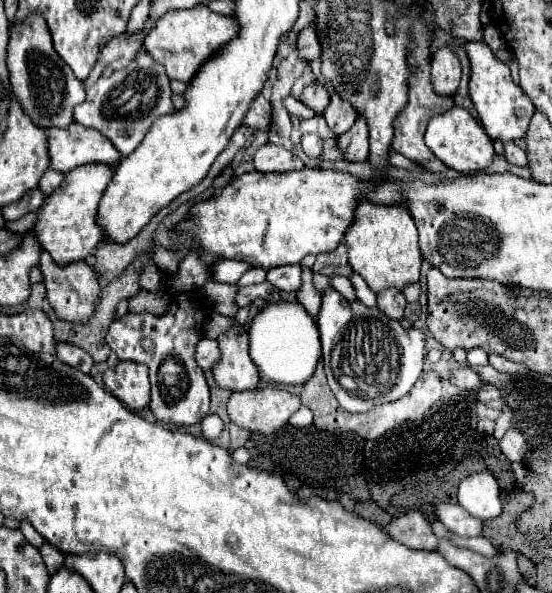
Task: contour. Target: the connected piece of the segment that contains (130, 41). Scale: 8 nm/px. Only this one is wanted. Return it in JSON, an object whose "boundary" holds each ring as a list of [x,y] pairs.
{"boundary":[[[140,29],[138,33],[122,33],[118,37],[114,37],[102,51],[100,51],[100,59],[96,61],[92,73],[90,73],[90,79],[84,81],[84,87],[88,89],[92,83],[98,81],[98,77],[104,73],[104,69],[122,69],[126,67],[126,63],[142,49],[144,45],[144,31]]]}

